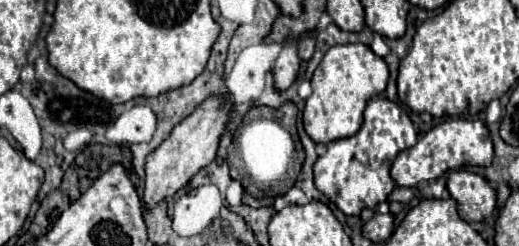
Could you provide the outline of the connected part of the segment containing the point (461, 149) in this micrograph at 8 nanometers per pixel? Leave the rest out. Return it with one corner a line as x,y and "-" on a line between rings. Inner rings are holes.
450,118
430,132
426,132
416,146
400,152
390,168
390,176
394,178
396,186
412,188
420,182
440,178
448,170
456,170
462,166
490,166
494,158
494,148
490,140
490,132
482,120
464,120
464,118

